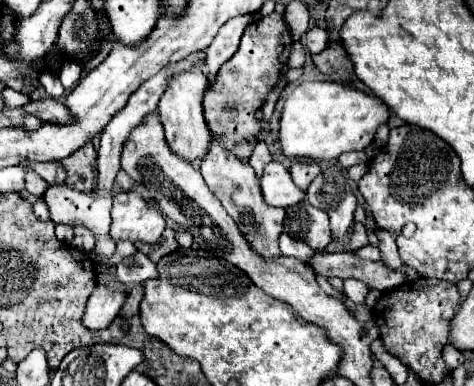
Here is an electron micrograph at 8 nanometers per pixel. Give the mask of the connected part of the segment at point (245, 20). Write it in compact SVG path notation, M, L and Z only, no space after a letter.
M236 16L232 20L228 20L220 32L216 34L214 42L210 44L208 52L206 52L206 62L208 62L208 80L214 80L220 66L224 62L228 62L236 50L238 50L238 44L240 44L240 38L242 38L242 32L244 28L252 22L254 18L252 16Z

